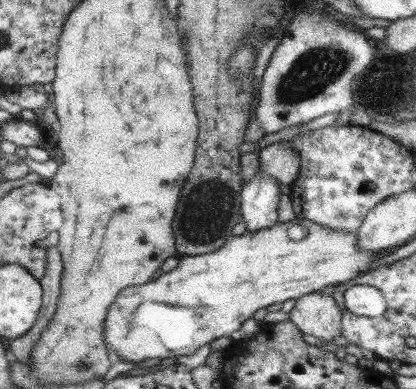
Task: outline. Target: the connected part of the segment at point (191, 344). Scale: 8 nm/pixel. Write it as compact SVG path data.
M297 220L276 224L273 228L244 233L231 238L219 250L197 256L178 256L177 268L155 281L122 289L104 320L104 342L113 359L137 363L144 359L172 358L189 355L199 347L220 337L229 337L254 311L287 299L319 292L325 286L337 285L365 273L367 265L381 259L392 249L368 253L357 248L357 233L333 232L313 221Z

